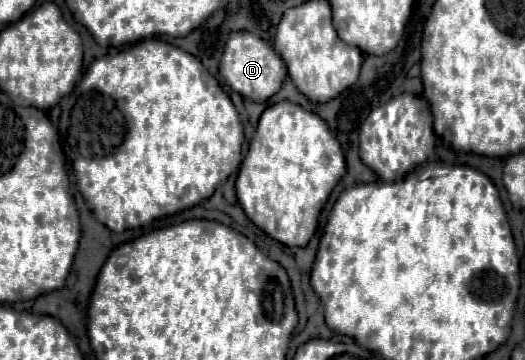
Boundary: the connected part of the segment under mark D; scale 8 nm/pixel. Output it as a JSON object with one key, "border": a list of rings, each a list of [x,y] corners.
{"border":[[[234,32],[228,38],[220,60],[220,76],[240,96],[252,102],[266,102],[270,96],[274,96],[280,90],[282,80],[286,78],[286,68],[284,60],[280,60],[280,56],[262,38],[250,32]]]}

